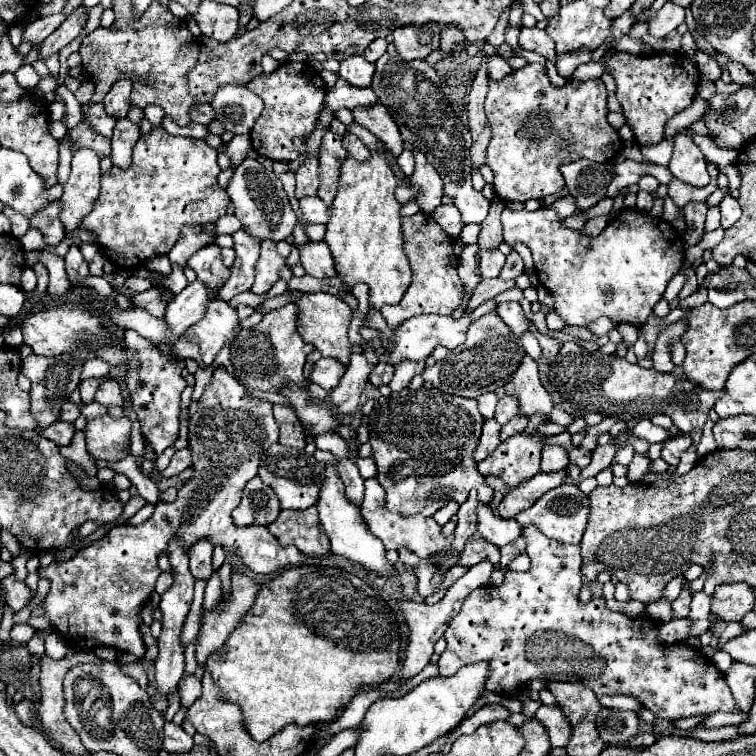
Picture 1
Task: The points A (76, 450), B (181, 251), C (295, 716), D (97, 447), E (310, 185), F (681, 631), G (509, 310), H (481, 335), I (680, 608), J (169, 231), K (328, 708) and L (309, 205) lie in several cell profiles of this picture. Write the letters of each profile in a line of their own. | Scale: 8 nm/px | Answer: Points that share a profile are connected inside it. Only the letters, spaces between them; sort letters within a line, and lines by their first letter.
A
B
C K
D
E
F
G
H
I
J
L

